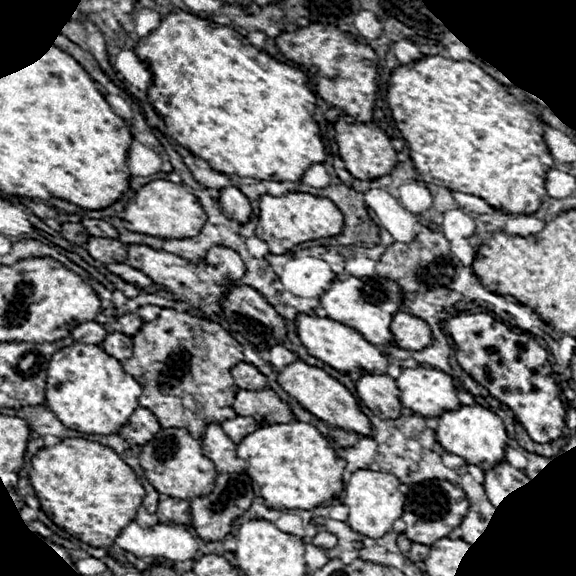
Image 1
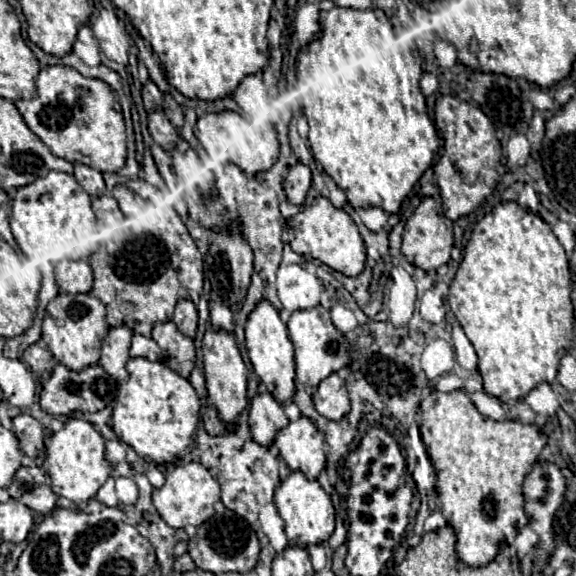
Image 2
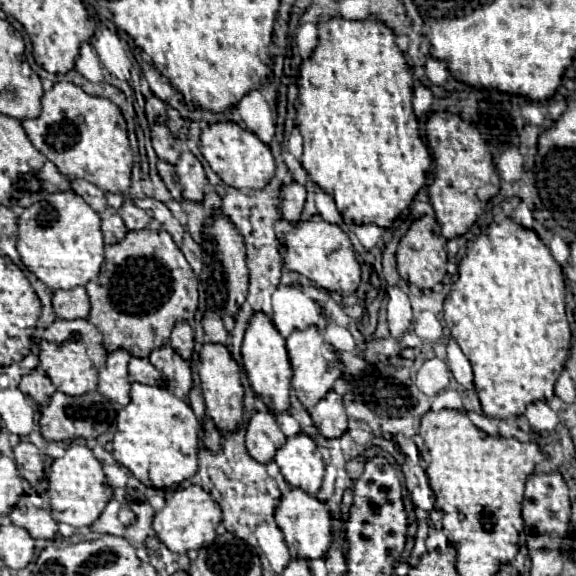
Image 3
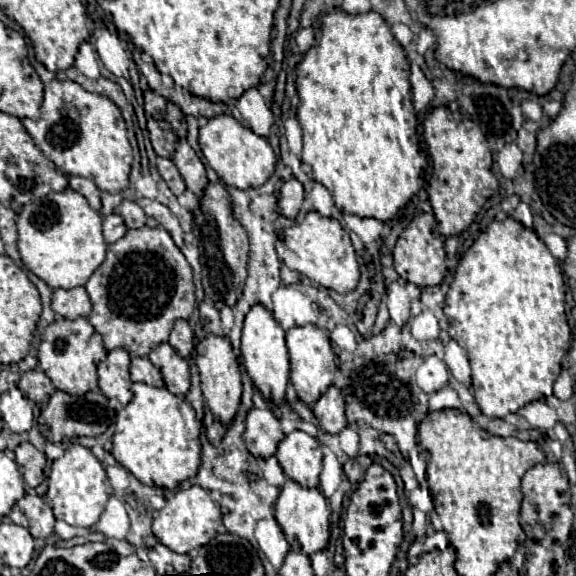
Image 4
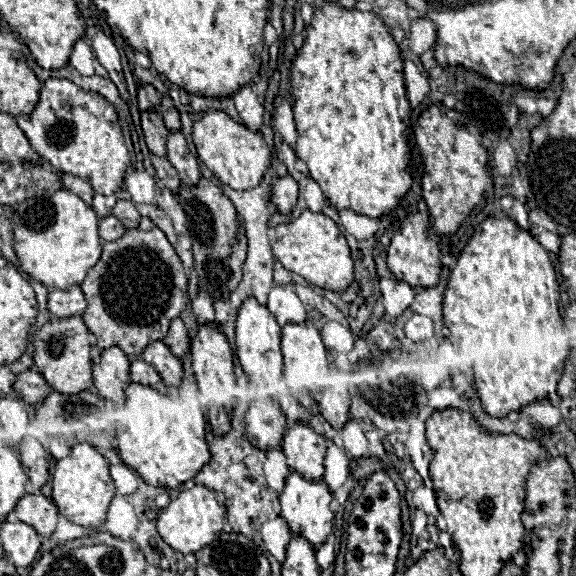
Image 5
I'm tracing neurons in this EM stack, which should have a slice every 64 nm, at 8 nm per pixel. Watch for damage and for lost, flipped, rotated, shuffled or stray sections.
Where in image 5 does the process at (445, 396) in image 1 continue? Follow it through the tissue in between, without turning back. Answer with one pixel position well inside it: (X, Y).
(305, 450)

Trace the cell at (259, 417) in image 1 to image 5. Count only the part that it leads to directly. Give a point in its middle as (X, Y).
(169, 367)

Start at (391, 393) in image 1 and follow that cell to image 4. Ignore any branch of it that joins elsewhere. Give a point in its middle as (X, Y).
(264, 436)

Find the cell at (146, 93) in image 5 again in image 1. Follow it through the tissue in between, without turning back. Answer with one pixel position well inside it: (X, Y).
(76, 232)

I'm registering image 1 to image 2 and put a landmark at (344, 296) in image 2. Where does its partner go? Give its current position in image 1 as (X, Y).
(344, 249)

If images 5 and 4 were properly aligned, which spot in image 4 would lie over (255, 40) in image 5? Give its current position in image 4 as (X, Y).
(260, 39)

